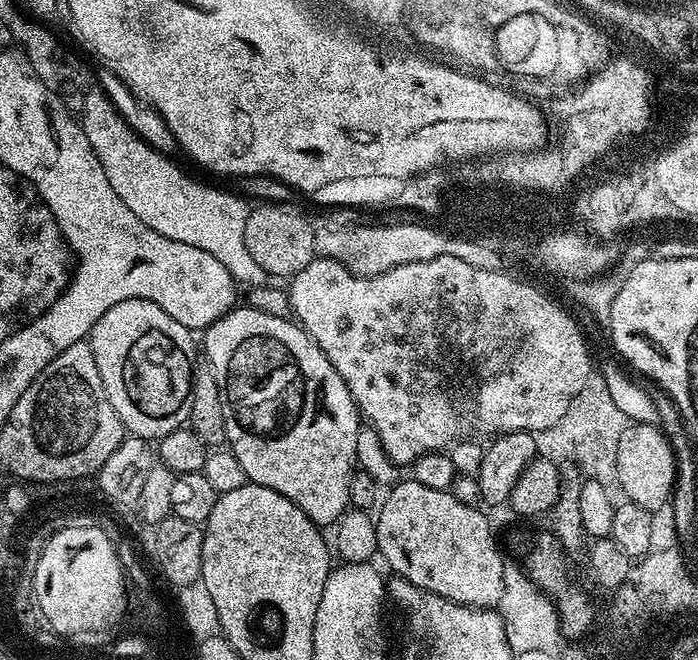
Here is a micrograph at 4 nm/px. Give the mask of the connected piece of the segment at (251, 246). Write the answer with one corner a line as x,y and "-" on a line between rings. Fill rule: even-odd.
260,202
246,218
246,250
250,250
250,258
254,258
254,262
258,262
258,266
272,278
296,276
311,260
317,259
314,224
302,213
288,207
287,203

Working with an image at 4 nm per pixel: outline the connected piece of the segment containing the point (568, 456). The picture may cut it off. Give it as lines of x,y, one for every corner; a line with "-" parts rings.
594,372
574,396
559,422
544,431
533,433
536,453
543,460
574,463
582,476
587,479
604,479
605,485
612,488
617,485
619,439
631,423
630,418
616,408
601,373

